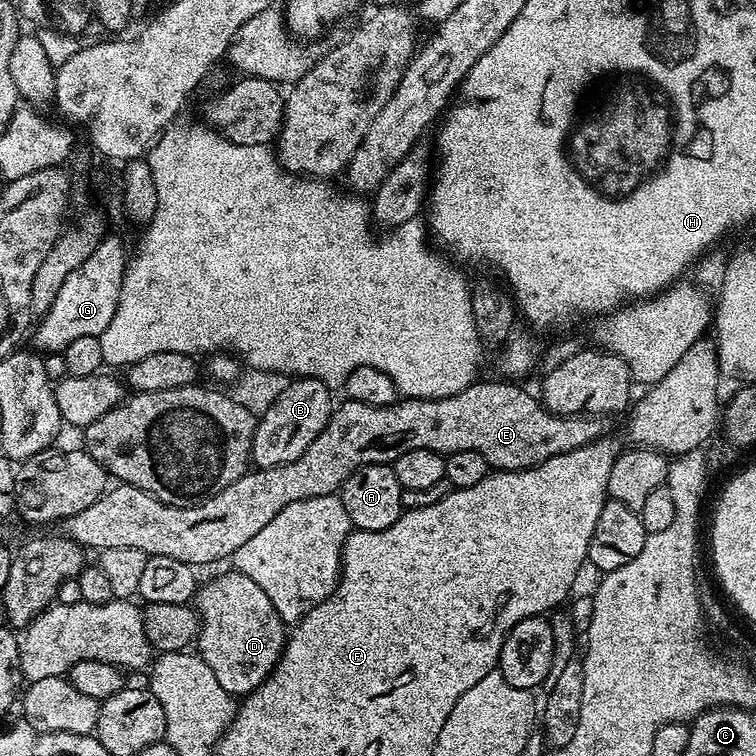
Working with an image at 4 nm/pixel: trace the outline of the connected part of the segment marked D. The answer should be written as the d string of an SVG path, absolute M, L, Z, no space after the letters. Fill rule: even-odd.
M235 570L227 571L214 577L209 584L201 583L195 593L194 607L198 613L198 631L194 648L206 665L214 670L222 689L233 698L243 698L270 675L273 666L278 662L286 639L286 624L281 620L278 610L274 610L274 602L266 598L266 593L251 578L246 578L246 574Z

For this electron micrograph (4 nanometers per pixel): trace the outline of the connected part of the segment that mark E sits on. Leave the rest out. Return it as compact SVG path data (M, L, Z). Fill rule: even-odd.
M481 379L466 390L441 400L400 398L394 404L373 406L366 402L345 399L344 404L337 403L333 407L332 416L318 434L318 438L314 438L314 442L310 442L307 450L301 452L298 458L294 458L294 462L275 464L272 468L249 470L234 482L230 482L226 490L216 492L213 496L205 496L199 502L183 504L163 504L158 498L134 486L117 483L105 490L90 506L86 506L86 510L78 510L78 514L67 516L62 522L63 535L78 542L85 550L135 546L148 557L178 558L178 562L186 562L193 566L212 564L215 560L227 561L231 558L238 546L242 546L254 534L258 534L258 530L262 530L262 526L266 526L266 522L270 522L270 518L274 518L278 510L290 506L290 502L339 493L344 480L350 478L354 470L367 464L392 464L398 458L398 454L406 454L406 450L434 450L441 454L458 450L478 450L478 454L482 454L482 458L486 458L486 462L493 469L513 472L532 468L536 464L546 462L546 458L554 458L558 454L566 454L570 450L578 450L582 446L592 444L599 440L605 431L604 424L600 421L603 419L595 415L559 416L545 408L533 393L531 396L526 389L519 388L516 385L519 383L499 379Z

